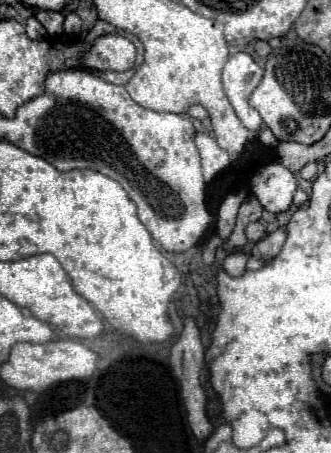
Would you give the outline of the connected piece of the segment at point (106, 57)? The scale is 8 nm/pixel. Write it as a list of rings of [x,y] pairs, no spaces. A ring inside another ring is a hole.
[[[108,34],[108,36],[98,38],[92,50],[82,56],[82,66],[128,70],[134,66],[134,60],[136,60],[134,44],[120,34]]]

